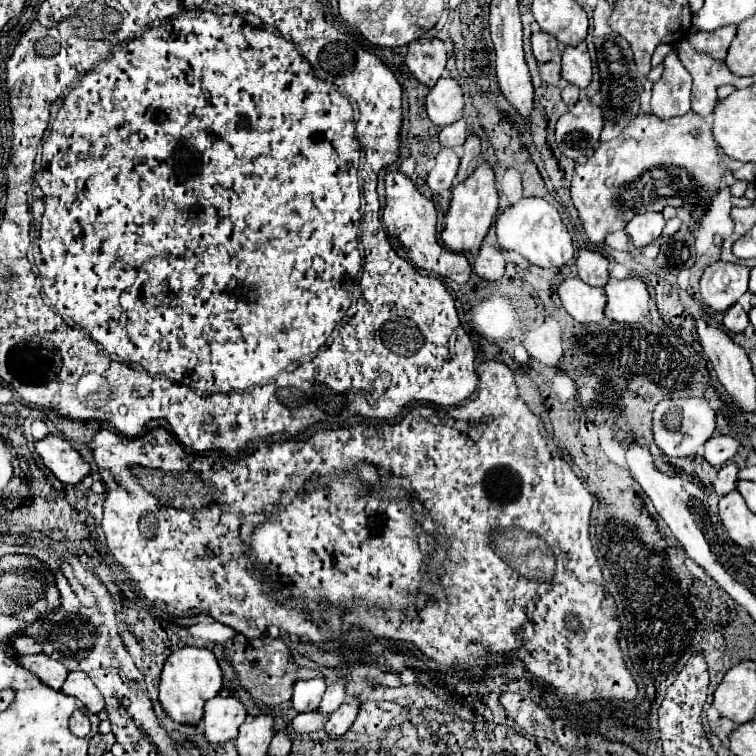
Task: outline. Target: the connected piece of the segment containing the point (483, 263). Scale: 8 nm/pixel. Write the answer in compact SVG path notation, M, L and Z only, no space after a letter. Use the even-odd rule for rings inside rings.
M483 243L473 259L473 269L485 281L499 281L505 273L505 259L501 257L499 249Z

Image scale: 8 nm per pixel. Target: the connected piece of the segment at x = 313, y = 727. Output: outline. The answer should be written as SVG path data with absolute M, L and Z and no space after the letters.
M309 711L305 715L297 715L289 725L289 733L309 733L309 731L317 731L323 727L327 717L321 717L317 715L317 711Z

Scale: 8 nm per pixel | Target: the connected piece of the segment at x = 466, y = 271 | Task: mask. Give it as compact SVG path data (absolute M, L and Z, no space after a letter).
M387 171L385 175L385 189L387 189L387 201L385 201L385 211L383 211L383 223L389 233L389 237L403 247L407 253L407 259L419 267L425 269L427 273L439 275L439 277L449 277L457 283L467 283L471 275L471 267L465 255L457 255L437 243L435 237L435 223L437 223L437 209L435 203L419 193L415 183L401 171Z

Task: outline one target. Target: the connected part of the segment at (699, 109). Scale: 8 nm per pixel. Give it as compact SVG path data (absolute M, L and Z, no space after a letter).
M685 39L681 45L677 45L677 49L679 49L679 59L693 77L691 111L697 113L699 117L707 117L715 109L717 87L723 83L735 87L737 77L731 75L731 71L723 63L713 63L713 59L705 59L705 55L691 51Z

